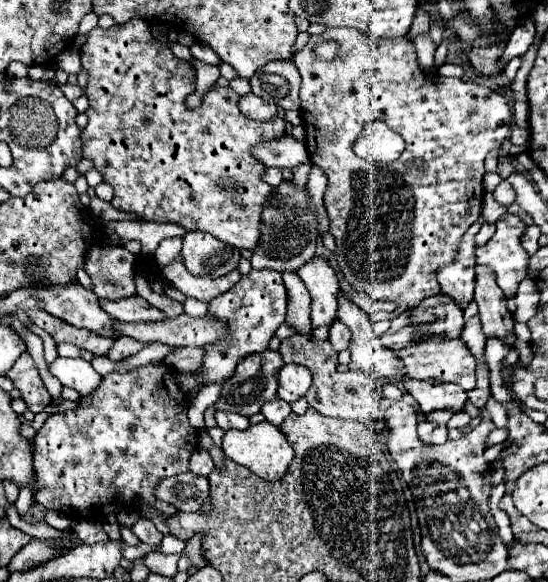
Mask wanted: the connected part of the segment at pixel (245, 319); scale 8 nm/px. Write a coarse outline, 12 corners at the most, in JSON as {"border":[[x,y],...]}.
{"border":[[251,269],[209,303],[229,325],[205,345],[203,383],[229,379],[285,321],[281,273]]}

